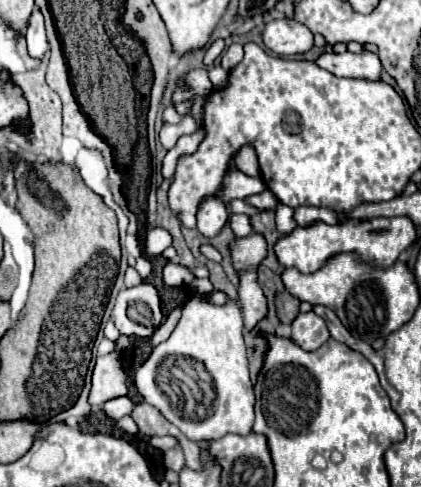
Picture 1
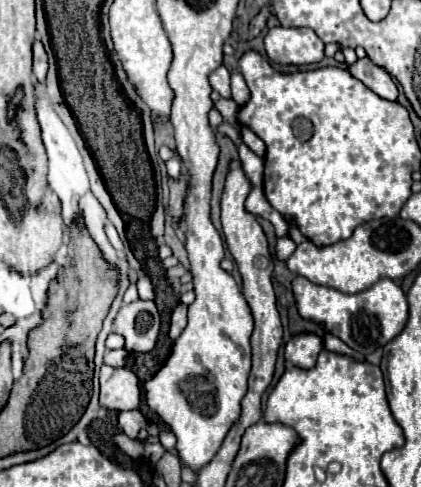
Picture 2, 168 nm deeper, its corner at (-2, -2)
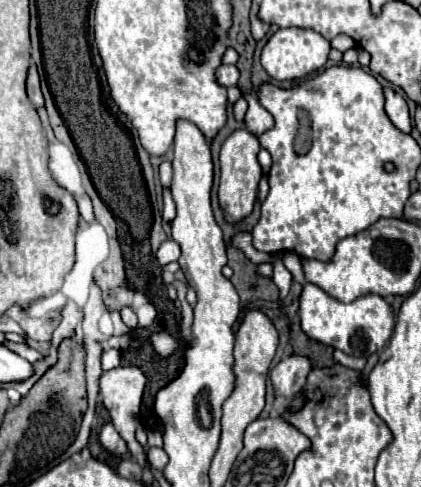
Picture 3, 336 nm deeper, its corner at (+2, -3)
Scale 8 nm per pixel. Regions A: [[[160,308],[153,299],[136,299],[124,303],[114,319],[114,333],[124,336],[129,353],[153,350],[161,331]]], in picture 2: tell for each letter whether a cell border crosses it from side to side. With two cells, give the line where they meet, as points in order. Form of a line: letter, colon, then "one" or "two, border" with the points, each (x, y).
A: one

